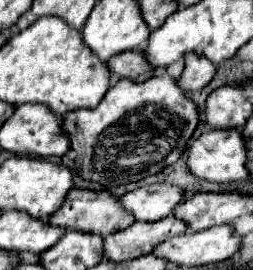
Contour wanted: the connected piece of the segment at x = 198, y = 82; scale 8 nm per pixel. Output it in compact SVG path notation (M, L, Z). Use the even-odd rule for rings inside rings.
M189 53L185 57L185 69L183 69L181 77L177 79L177 85L183 89L185 95L189 95L193 91L201 91L205 85L211 83L211 79L215 77L215 71L217 69L215 69L215 65L211 65L211 61Z

